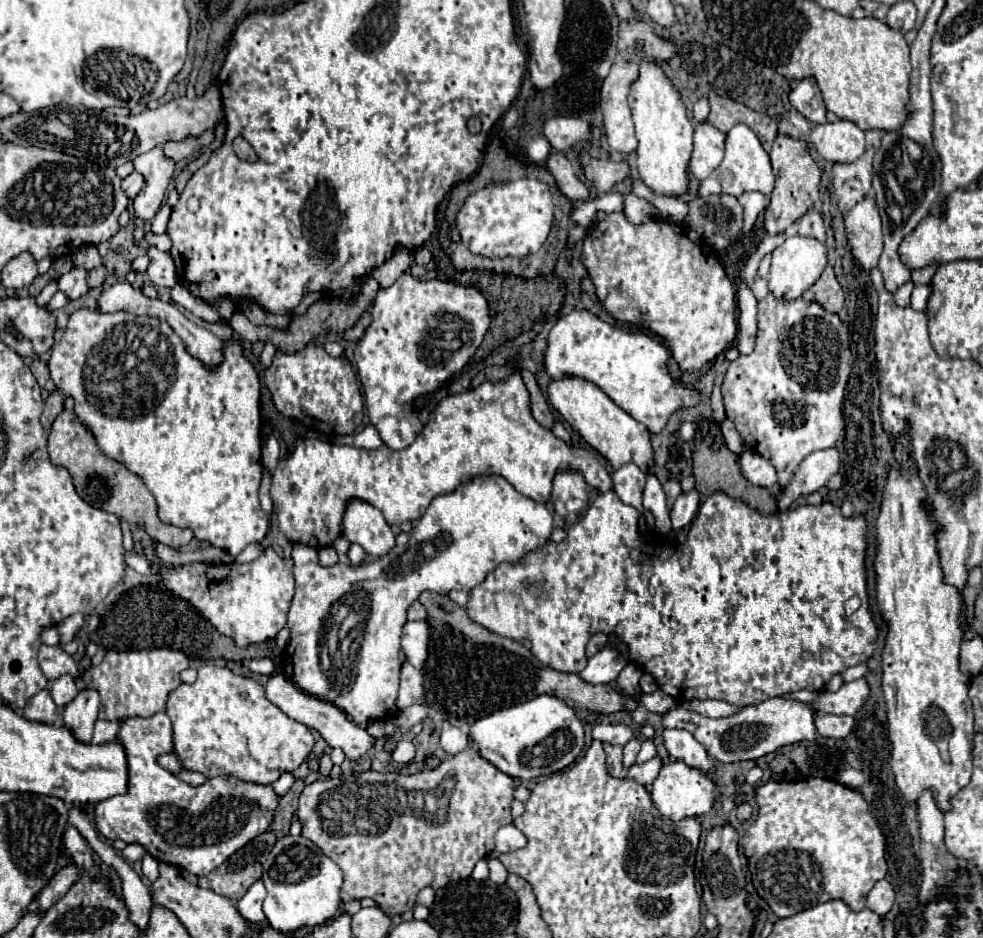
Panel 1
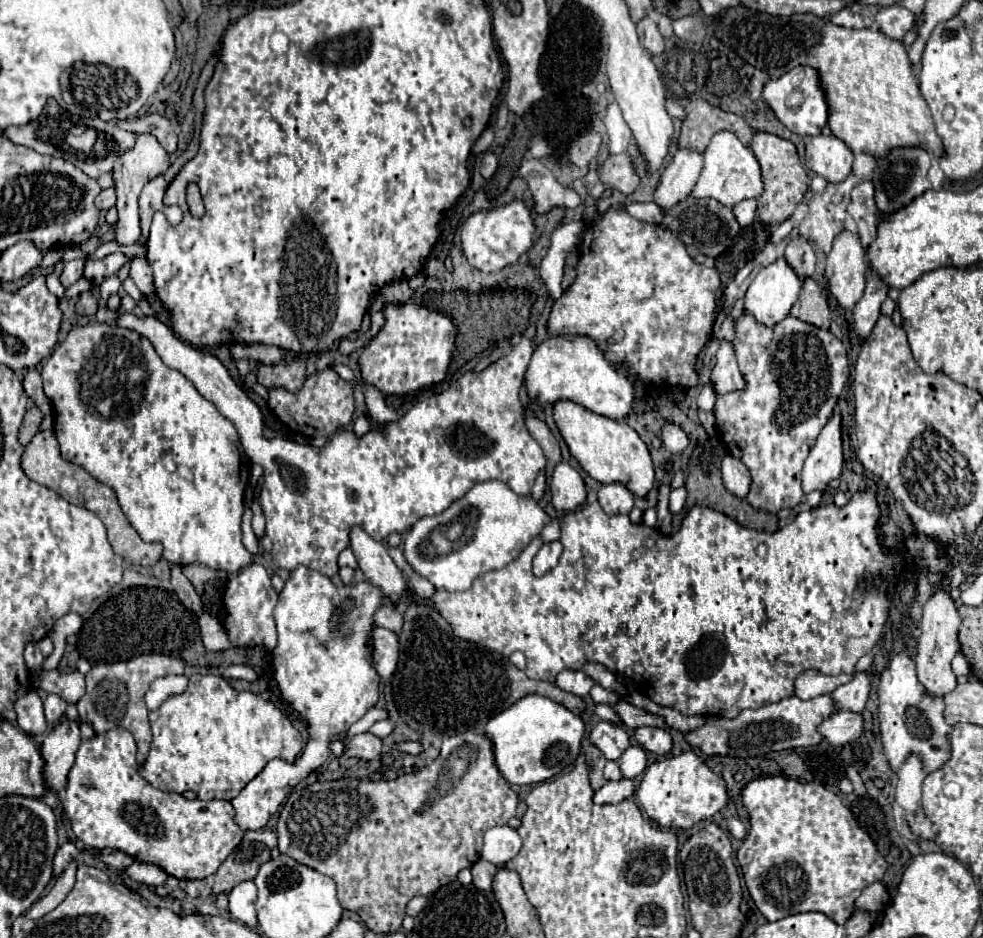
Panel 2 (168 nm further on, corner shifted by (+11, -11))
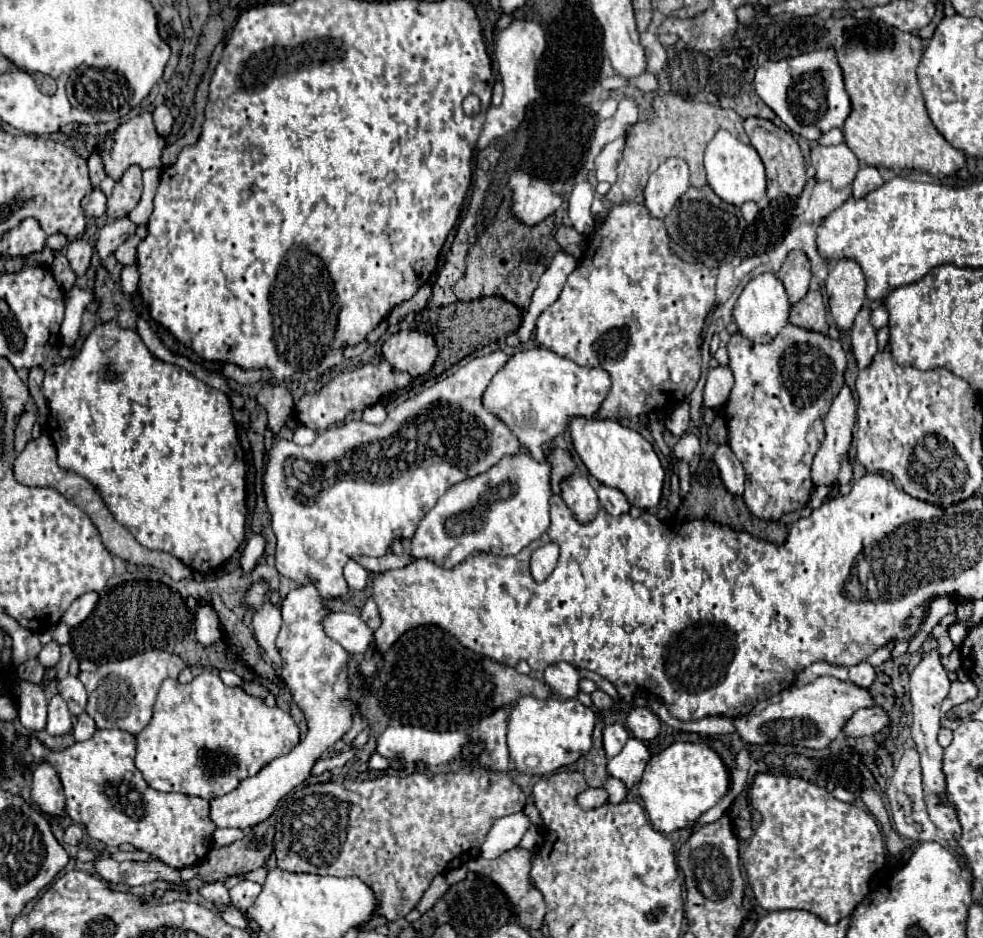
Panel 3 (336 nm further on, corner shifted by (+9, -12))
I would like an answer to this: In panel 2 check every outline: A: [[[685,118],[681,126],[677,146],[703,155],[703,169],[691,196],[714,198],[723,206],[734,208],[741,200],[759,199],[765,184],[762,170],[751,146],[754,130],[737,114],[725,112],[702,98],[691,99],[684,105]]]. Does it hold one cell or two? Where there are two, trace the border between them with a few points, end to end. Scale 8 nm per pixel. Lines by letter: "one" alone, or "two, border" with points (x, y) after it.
A: two, border (750, 149), (731, 131), (721, 129), (710, 138), (702, 153)

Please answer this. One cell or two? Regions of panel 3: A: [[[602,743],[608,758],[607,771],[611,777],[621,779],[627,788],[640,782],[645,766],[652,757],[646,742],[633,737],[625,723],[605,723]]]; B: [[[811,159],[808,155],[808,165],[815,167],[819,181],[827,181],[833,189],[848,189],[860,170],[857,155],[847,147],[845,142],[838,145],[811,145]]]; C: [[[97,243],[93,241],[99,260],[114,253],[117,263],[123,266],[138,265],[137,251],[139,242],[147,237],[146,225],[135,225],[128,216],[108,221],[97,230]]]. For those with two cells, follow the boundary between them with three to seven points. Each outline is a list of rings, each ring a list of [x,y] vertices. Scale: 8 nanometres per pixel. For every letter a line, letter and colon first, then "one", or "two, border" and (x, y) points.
A: two, border (631, 735), (620, 751), (608, 760)
B: one
C: two, border (138, 225), (135, 232), (114, 252)

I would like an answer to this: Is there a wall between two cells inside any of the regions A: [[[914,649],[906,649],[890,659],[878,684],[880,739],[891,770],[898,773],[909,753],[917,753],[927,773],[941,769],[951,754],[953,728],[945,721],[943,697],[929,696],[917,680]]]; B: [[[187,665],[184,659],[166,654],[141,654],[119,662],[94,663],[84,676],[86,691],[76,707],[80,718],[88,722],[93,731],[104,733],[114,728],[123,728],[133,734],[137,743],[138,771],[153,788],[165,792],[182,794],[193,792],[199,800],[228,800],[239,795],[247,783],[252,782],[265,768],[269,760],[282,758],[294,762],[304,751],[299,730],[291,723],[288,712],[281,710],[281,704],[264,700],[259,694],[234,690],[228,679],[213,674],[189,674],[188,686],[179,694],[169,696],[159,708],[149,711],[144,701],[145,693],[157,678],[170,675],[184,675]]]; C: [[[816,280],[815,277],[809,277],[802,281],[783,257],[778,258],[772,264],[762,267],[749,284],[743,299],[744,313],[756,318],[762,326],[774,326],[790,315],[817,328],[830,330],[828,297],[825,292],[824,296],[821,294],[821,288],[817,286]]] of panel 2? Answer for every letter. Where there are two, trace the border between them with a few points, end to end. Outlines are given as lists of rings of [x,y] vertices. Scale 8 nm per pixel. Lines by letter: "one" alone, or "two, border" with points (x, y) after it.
A: one
B: two, border (150, 711), (147, 714), (151, 733), (150, 743), (146, 758), (138, 765)
C: two, border (803, 281), (800, 292), (790, 308), (790, 314)

